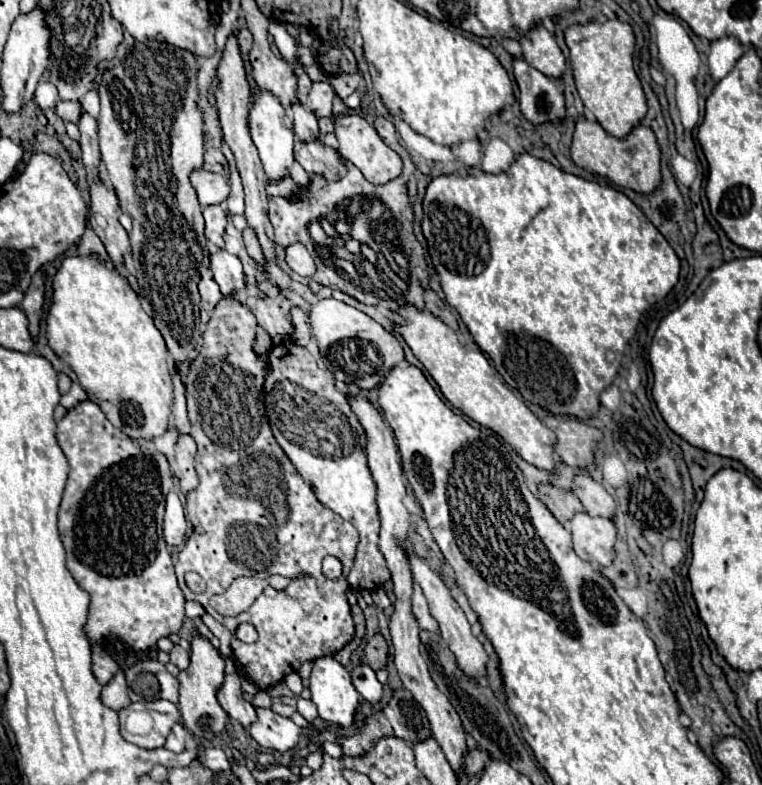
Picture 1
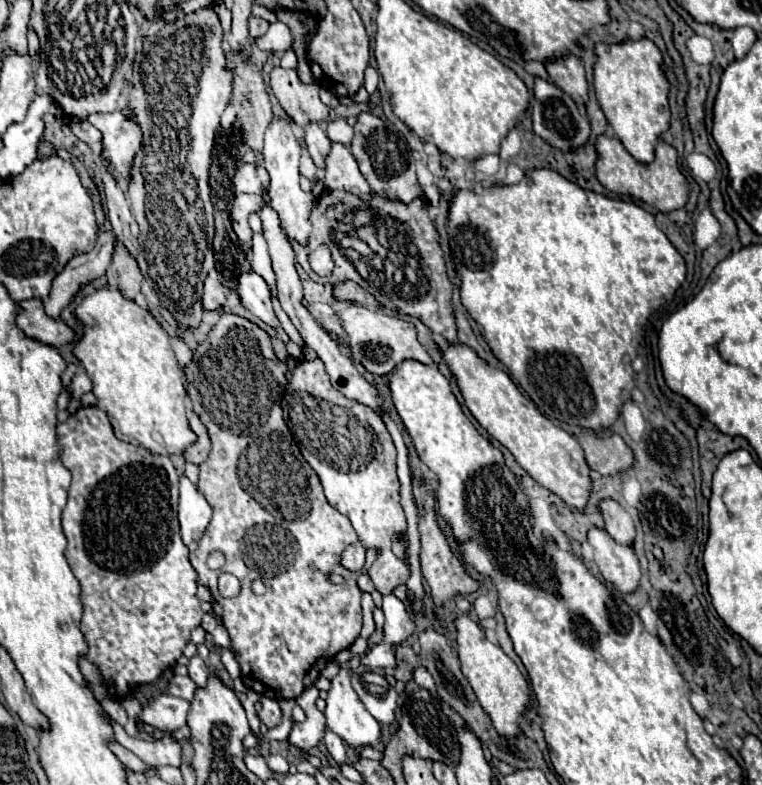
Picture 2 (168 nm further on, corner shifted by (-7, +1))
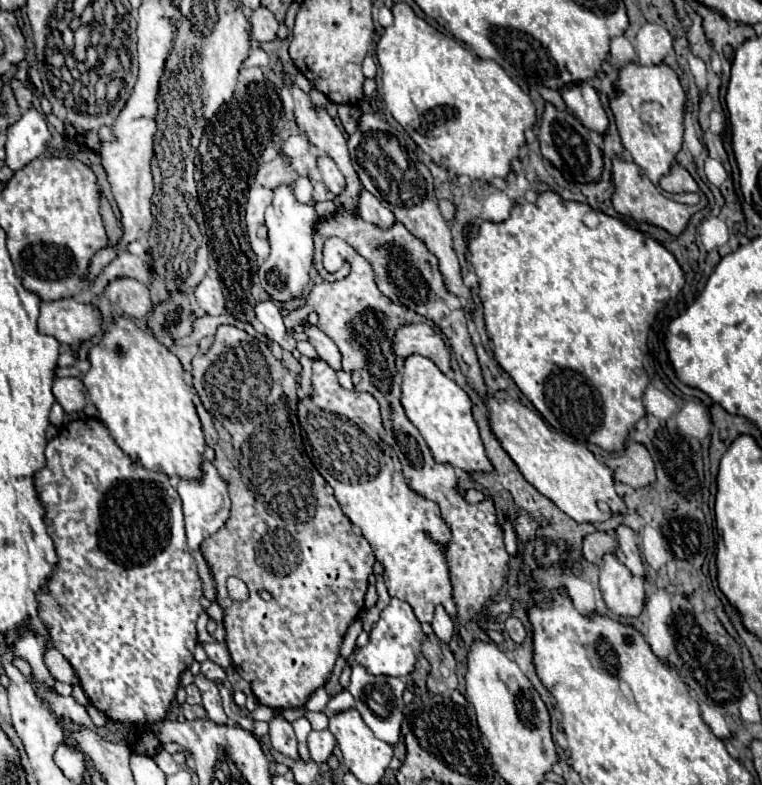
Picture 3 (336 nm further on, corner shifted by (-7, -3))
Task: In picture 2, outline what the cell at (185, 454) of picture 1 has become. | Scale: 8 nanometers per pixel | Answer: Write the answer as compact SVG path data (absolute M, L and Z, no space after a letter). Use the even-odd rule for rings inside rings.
M187 412L187 420L189 420L189 428L195 432L197 436L197 442L193 442L193 446L187 446L183 452L183 460L185 462L191 462L195 466L201 466L203 460L207 458L209 450L211 450L211 442L209 442L209 436L207 436L207 430L205 426L199 422L197 414L195 412Z

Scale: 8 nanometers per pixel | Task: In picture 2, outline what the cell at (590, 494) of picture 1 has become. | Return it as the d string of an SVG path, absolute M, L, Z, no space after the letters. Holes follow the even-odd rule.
M603 498L599 504L599 510L605 520L605 530L611 538L615 538L621 544L631 544L635 538L635 528L629 512L621 508L621 504L613 498Z

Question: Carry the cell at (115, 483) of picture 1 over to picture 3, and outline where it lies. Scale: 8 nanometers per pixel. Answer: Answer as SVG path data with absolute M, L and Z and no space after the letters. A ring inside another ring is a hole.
M97 418L73 420L63 430L59 430L59 434L53 440L47 442L45 460L47 460L47 466L33 476L33 482L35 482L37 498L45 506L45 524L47 524L49 536L55 542L57 566L53 568L53 574L49 576L49 582L45 582L45 586L37 592L37 602L39 602L37 610L41 614L41 622L45 622L45 628L49 630L53 646L75 668L75 672L79 676L79 684L85 690L85 694L89 696L89 702L99 712L103 712L109 720L123 722L131 730L135 730L135 736L131 740L133 754L155 756L161 750L161 742L159 742L157 734L151 732L151 726L159 724L159 722L163 722L167 718L169 704L173 702L175 692L179 688L179 678L193 664L193 652L195 652L195 646L197 646L195 624L197 624L197 618L199 618L199 614L203 610L201 604L199 604L199 598L203 596L201 578L199 578L195 560L193 560L193 556L191 556L191 552L187 548L187 542L185 542L187 538L185 538L185 528L183 528L183 512L181 512L179 494L171 486L169 478L163 472L153 472L153 470L143 468L141 464L135 464L115 444L115 440L109 436L105 424L99 422Z

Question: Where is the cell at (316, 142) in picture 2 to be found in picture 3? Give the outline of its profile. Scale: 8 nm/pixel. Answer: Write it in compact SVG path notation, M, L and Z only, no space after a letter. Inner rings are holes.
M329 156L319 158L319 172L321 172L321 178L323 178L325 186L333 194L341 194L345 190L345 178L343 178L343 174L339 172L339 168L335 166L335 162Z

